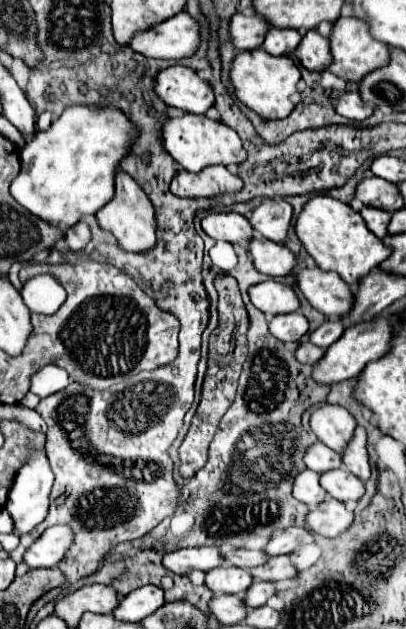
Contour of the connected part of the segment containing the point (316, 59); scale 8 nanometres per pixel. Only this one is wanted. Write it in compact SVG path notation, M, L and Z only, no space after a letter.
M309 30L305 32L301 44L295 50L295 56L299 58L299 62L307 68L307 70L325 70L327 62L331 62L329 56L329 42L327 38L323 38L317 30Z

